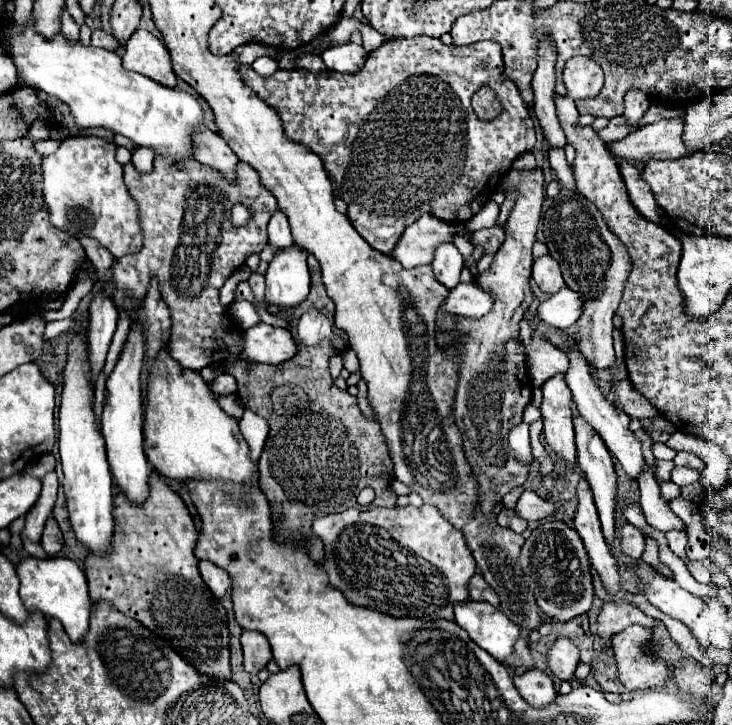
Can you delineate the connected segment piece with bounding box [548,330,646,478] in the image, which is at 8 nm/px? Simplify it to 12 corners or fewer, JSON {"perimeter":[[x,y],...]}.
{"perimeter":[[564,330],[548,332],[568,352],[566,372],[580,416],[632,478],[644,472],[630,418],[602,396],[586,358]]}

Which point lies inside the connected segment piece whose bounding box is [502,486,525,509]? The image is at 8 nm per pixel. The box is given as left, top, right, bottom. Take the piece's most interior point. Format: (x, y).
(509, 500)

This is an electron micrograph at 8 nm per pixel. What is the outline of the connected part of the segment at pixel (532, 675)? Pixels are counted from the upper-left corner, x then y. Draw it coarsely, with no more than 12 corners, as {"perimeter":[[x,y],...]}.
{"perimeter":[[526,670],[514,678],[520,696],[546,708],[558,696],[550,676]]}

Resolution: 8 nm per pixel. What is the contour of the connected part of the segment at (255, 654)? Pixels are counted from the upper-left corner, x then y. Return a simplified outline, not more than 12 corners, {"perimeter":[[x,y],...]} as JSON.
{"perimeter":[[242,632],[244,670],[258,674],[272,658],[266,636]]}

